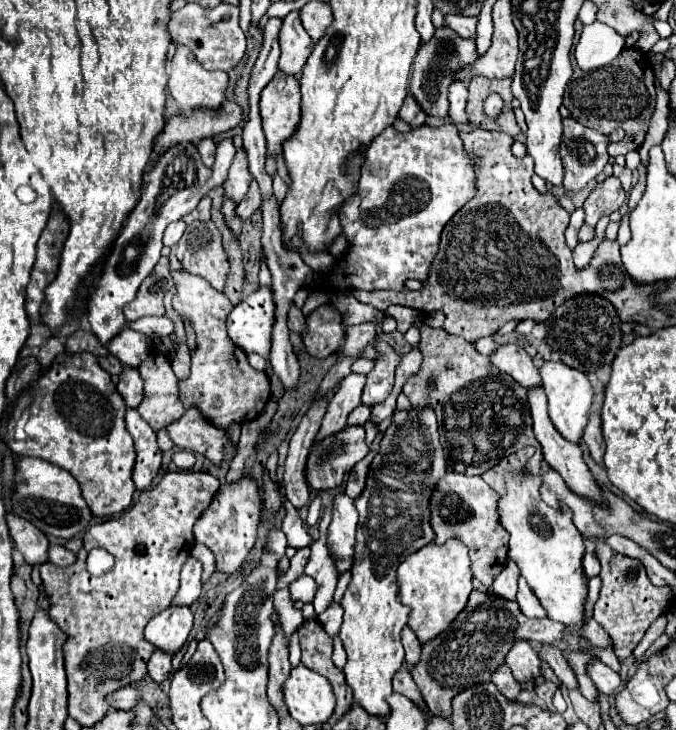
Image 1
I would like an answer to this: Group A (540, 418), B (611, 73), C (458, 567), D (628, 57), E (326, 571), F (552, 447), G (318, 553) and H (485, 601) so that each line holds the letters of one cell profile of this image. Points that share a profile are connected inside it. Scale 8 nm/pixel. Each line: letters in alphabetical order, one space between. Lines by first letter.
A F
B D
C
E G
H

